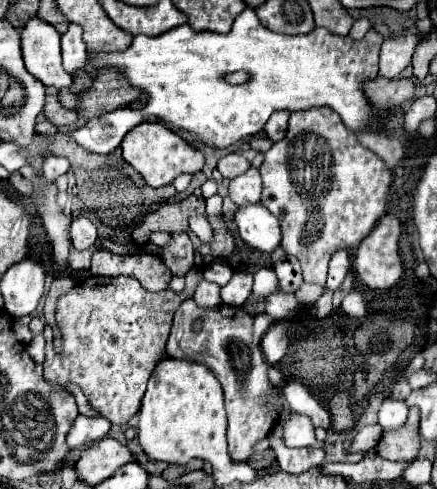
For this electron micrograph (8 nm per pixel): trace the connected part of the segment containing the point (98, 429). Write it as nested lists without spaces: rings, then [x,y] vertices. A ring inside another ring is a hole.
[[[79,414],[77,420],[73,422],[73,428],[69,430],[69,436],[67,436],[69,450],[75,450],[79,446],[85,446],[85,444],[105,438],[109,428],[111,428],[111,422],[103,416],[101,418],[87,418],[87,416]]]

